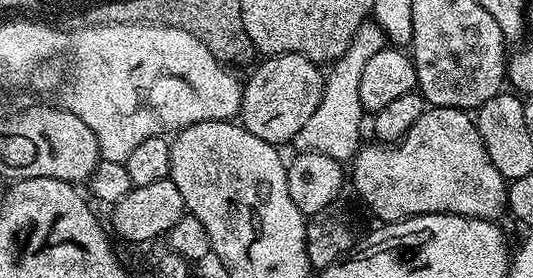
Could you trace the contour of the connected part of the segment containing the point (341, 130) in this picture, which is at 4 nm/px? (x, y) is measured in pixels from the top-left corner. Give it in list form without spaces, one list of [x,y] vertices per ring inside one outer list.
[[[375,24],[361,26],[360,31],[348,46],[348,51],[331,63],[329,70],[332,71],[327,71],[322,100],[318,104],[314,116],[310,116],[310,120],[306,120],[302,132],[298,132],[298,136],[294,139],[297,151],[313,150],[337,160],[348,160],[360,149],[362,141],[370,142],[375,139],[375,115],[366,112],[364,105],[360,102],[358,80],[362,80],[362,68],[366,68],[366,60],[370,60],[370,56],[374,56],[374,52],[385,49],[385,46],[386,39],[379,26]]]

